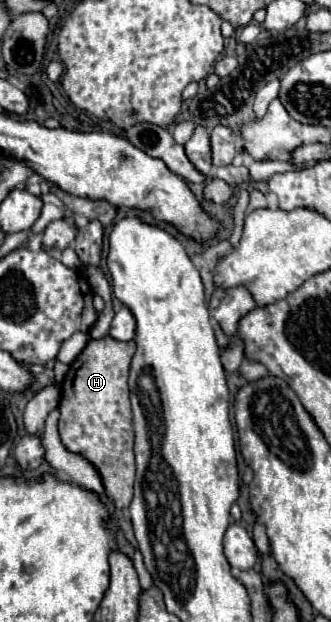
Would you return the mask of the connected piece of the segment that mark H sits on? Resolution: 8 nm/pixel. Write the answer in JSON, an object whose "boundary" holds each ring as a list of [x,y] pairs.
{"boundary":[[[110,336],[90,340],[62,382],[58,432],[62,444],[84,456],[102,476],[106,498],[116,508],[128,508],[134,484],[134,432],[128,398],[128,370],[134,356],[134,340],[118,342]]]}

